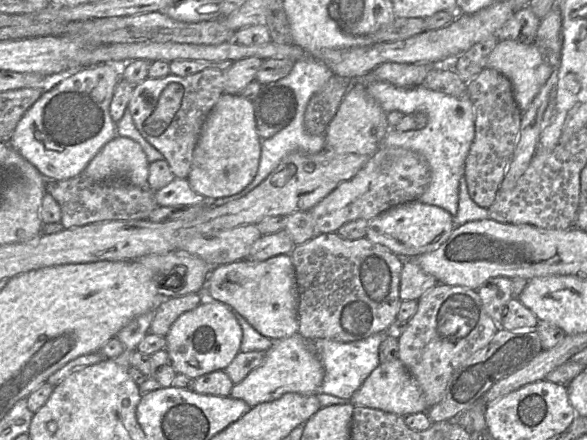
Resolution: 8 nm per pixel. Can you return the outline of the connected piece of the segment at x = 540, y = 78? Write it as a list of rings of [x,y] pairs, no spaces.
[[[514,40],[497,41],[494,50],[488,57],[487,68],[497,70],[510,80],[515,101],[522,113],[528,109],[552,73],[552,68],[545,61],[534,42],[521,43]]]

